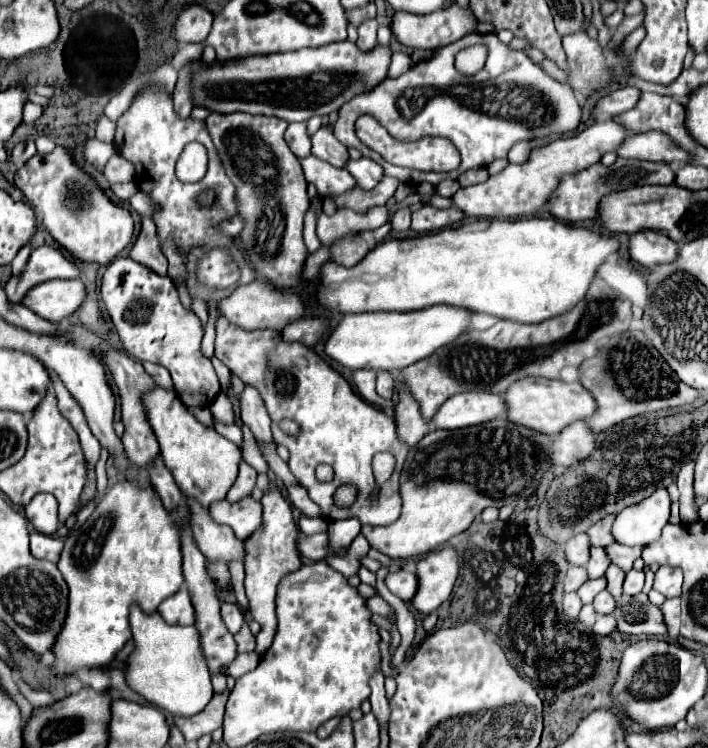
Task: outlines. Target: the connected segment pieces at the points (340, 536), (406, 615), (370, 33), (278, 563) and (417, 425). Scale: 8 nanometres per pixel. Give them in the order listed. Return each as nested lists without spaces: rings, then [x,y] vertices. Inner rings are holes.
[[[355,518],[329,522],[329,530],[327,530],[327,534],[329,534],[329,546],[335,552],[339,552],[339,550],[347,548],[359,532],[361,532],[361,524]]]
[[[383,566],[383,568],[376,572],[376,588],[377,592],[379,592],[379,596],[385,598],[385,600],[393,606],[393,610],[395,610],[395,614],[397,614],[397,628],[399,628],[399,634],[401,634],[401,644],[399,644],[399,648],[397,648],[395,654],[393,654],[393,664],[399,666],[399,664],[405,660],[405,652],[409,650],[409,646],[411,646],[411,642],[413,642],[413,636],[415,636],[415,618],[413,618],[409,606],[407,606],[401,598],[393,596],[393,594],[387,590],[384,579],[388,572],[389,569],[386,566]]]
[[[365,20],[359,26],[359,38],[357,38],[357,48],[363,52],[371,52],[377,46],[377,20]]]
[[[275,488],[273,492],[269,492],[261,498],[261,504],[263,504],[263,524],[261,524],[259,532],[255,532],[255,536],[251,536],[251,540],[245,540],[245,552],[247,552],[247,558],[245,558],[245,592],[247,592],[247,600],[249,600],[249,614],[251,614],[251,618],[255,618],[261,624],[261,632],[255,636],[257,638],[257,646],[255,646],[257,656],[265,654],[265,650],[271,646],[273,636],[275,636],[275,628],[277,628],[275,592],[277,592],[277,584],[287,572],[293,572],[301,566],[301,556],[295,548],[297,526],[293,522],[289,502],[281,496],[279,488]]]
[[[403,392],[395,408],[395,422],[399,438],[409,446],[415,446],[429,432],[429,424],[419,414],[419,404],[415,404],[415,400],[407,396],[407,392]]]

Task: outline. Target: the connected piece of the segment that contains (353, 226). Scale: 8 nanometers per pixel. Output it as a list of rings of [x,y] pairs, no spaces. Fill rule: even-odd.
[[[315,196],[311,200],[311,210],[317,216],[317,236],[325,244],[333,244],[339,236],[345,236],[349,232],[361,232],[361,230],[375,230],[389,222],[389,208],[387,206],[375,206],[367,212],[355,212],[351,208],[337,208],[333,216],[327,216],[321,210],[321,198]]]

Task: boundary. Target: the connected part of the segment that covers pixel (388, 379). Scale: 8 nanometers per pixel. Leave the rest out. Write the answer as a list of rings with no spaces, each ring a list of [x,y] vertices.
[[[377,372],[377,394],[383,398],[391,398],[395,392],[395,380],[391,372]]]

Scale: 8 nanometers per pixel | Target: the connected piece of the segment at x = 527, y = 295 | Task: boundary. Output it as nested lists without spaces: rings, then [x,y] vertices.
[[[527,218],[513,222],[479,220],[417,238],[385,240],[351,268],[325,262],[319,272],[317,302],[325,310],[341,314],[375,310],[413,312],[435,304],[447,304],[513,322],[543,322],[571,310],[585,296],[599,264],[605,262],[609,254],[615,254],[617,248],[619,242],[611,236],[561,224],[553,218]]]

